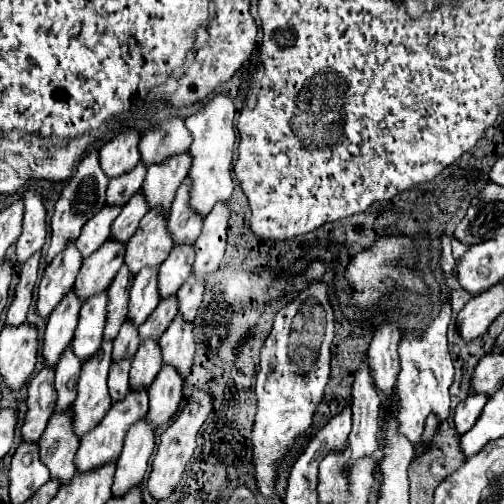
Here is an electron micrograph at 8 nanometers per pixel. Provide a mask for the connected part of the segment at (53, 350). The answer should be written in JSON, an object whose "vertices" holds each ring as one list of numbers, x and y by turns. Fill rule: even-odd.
{"vertices":[[71,290,51,312,43,336,43,364,45,368,57,368,61,354,67,350,67,346,73,340,73,332,77,326,77,314,79,314,79,300,75,292]]}

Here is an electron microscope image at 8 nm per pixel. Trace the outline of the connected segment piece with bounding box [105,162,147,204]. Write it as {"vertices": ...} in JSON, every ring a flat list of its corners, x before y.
{"vertices":[[139,162,137,168,131,170,129,174,113,178,107,188,105,204,127,204,127,200,131,200,131,196,135,196,139,192,139,188,145,180,145,172,147,172,147,168]]}

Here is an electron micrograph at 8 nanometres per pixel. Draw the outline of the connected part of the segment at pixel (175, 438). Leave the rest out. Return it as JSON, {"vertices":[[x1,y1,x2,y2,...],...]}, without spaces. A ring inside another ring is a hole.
{"vertices":[[195,390,195,392,191,394,191,400,187,402,187,406,179,412,177,420,161,434,161,444,159,444,159,448,157,448,157,456,155,456,155,460,153,460,151,474,149,474,149,478,147,478,147,490,149,490,149,494,151,494,157,502,169,498,169,496,175,492,177,484,181,482,181,476,183,476,183,472,185,472,185,466,187,466,187,462,189,462,189,458,193,456,193,450,195,450,197,432,199,432,201,424,205,422,205,418,209,416,211,408,213,408,213,406,211,406,211,394,207,394,207,392,203,392,203,390]]}

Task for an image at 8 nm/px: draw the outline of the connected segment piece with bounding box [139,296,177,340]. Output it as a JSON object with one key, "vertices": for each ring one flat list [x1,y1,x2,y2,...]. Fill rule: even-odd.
{"vertices":[[171,296,167,300,161,300,159,306,153,310,153,314,147,318,147,322,139,328,139,338,159,340,159,336,169,328,175,316,177,316,177,298]]}

